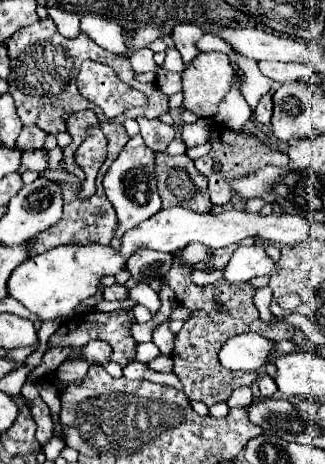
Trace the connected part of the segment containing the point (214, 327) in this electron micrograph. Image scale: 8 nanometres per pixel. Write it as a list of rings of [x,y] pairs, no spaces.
[[[183,248],[175,252],[173,266],[171,266],[169,274],[165,276],[165,282],[175,292],[177,306],[187,308],[191,312],[185,326],[175,336],[175,348],[171,354],[175,360],[173,372],[179,376],[179,380],[183,384],[183,392],[187,394],[189,400],[213,406],[217,402],[227,402],[235,388],[251,386],[259,378],[257,372],[231,374],[219,364],[217,354],[229,338],[233,338],[237,334],[245,334],[245,332],[257,332],[271,340],[291,340],[291,336],[295,334],[295,328],[287,322],[263,322],[253,304],[253,296],[255,296],[257,288],[251,284],[231,284],[223,278],[209,286],[193,284],[191,274],[193,274],[195,266],[185,264],[181,260],[181,252],[183,252]]]

